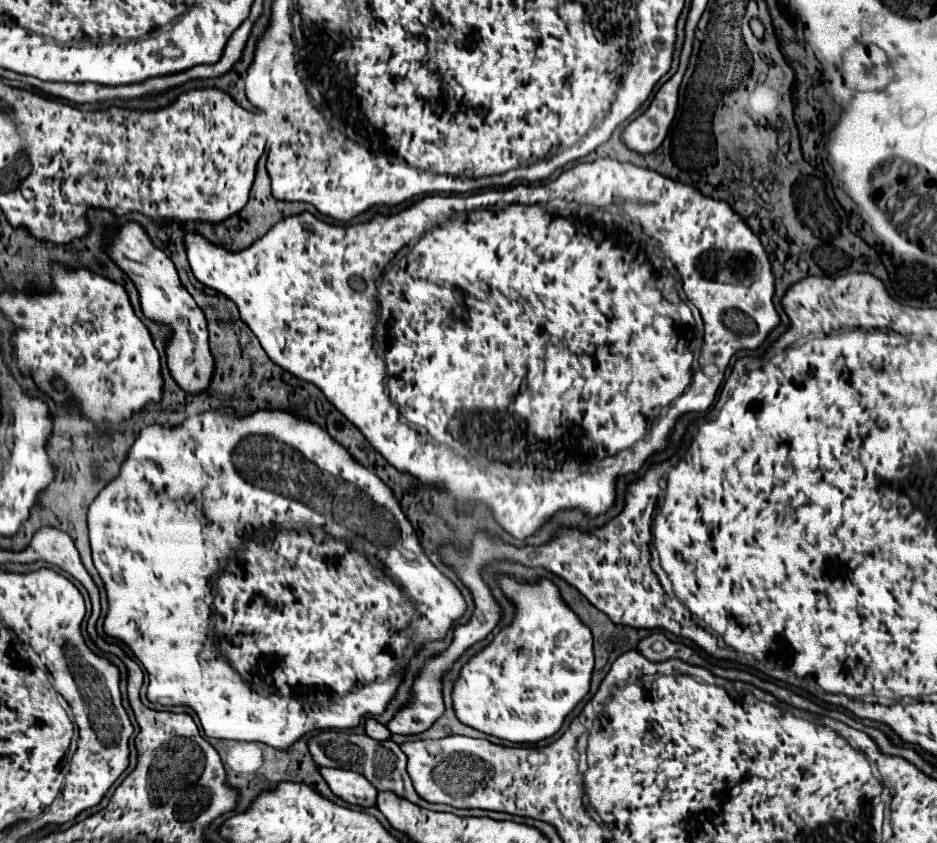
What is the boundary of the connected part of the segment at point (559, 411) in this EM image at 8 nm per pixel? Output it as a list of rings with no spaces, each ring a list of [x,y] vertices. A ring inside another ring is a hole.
[[[600,158],[600,160],[588,162],[588,164],[576,164],[574,168],[562,172],[552,182],[528,184],[528,186],[522,186],[520,183],[508,188],[493,188],[488,192],[480,192],[478,194],[478,212],[468,212],[466,216],[456,216],[454,220],[448,220],[444,224],[444,220],[448,216],[452,216],[452,212],[448,210],[448,198],[450,196],[426,196],[420,202],[412,204],[410,208],[402,210],[400,214],[376,216],[370,222],[354,224],[354,226],[334,226],[324,220],[318,220],[310,212],[302,212],[298,216],[280,220],[266,236],[256,240],[256,244],[252,244],[250,250],[242,250],[238,254],[212,244],[196,230],[184,234],[184,246],[186,246],[188,262],[197,280],[200,280],[204,286],[210,286],[210,288],[226,294],[230,300],[236,302],[242,320],[258,336],[258,340],[260,340],[262,348],[266,350],[266,354],[270,356],[270,360],[274,360],[278,366],[292,372],[300,380],[316,384],[324,392],[324,396],[336,406],[336,410],[340,410],[368,438],[368,442],[378,452],[382,452],[382,456],[394,468],[398,468],[400,472],[410,472],[424,484],[444,486],[458,500],[484,502],[494,512],[496,522],[518,540],[532,536],[558,508],[580,508],[582,512],[590,512],[590,514],[606,512],[608,506],[614,502],[614,478],[618,474],[636,472],[640,468],[640,464],[650,457],[650,454],[666,448],[666,436],[672,430],[672,426],[680,414],[700,412],[712,404],[714,394],[724,378],[724,370],[726,370],[730,358],[734,356],[734,352],[738,352],[742,348],[748,348],[748,350],[758,348],[764,342],[764,338],[768,336],[768,332],[780,324],[778,312],[772,304],[774,276],[770,272],[770,262],[766,260],[766,252],[764,252],[760,240],[750,232],[750,228],[746,228],[746,222],[738,214],[730,212],[730,206],[726,202],[706,198],[706,196],[698,194],[692,186],[684,186],[680,182],[664,178],[654,170],[640,168],[634,164],[622,164],[622,162],[616,162],[610,158]],[[556,198],[562,198],[568,202],[578,202],[578,204],[570,204],[566,208],[552,210],[552,212],[548,210],[548,206],[540,206],[542,202],[550,202]],[[616,198],[620,198],[624,202],[626,214],[630,218],[636,216],[638,220],[630,222],[618,206],[610,206],[610,208],[580,206],[580,204],[612,204]],[[532,224],[536,224],[536,228],[538,228],[536,232],[532,232],[532,228],[534,228]],[[642,232],[650,234],[652,240],[648,236],[644,236]],[[414,238],[418,242],[414,244],[410,254],[404,260],[400,260],[396,266],[390,266],[390,270],[386,270],[388,262],[404,246],[408,246],[408,242]],[[664,256],[668,260],[672,260],[672,264],[680,272],[686,298],[700,310],[700,316],[706,316],[704,342],[700,348],[698,364],[700,364],[700,368],[708,366],[708,364],[716,364],[716,370],[718,370],[716,376],[706,376],[698,368],[698,370],[694,370],[694,378],[692,378],[694,344],[698,340],[696,324],[694,324],[688,304],[682,302],[676,294],[676,288],[674,288],[676,278],[672,274],[672,266],[666,268],[668,262]],[[718,256],[750,256],[750,258],[754,258],[754,262],[760,266],[758,278],[752,280],[750,284],[718,280],[718,276],[714,272],[714,260]],[[496,294],[500,294],[500,314],[496,314],[496,310],[492,310],[492,308],[496,308]],[[640,316],[646,316],[648,334],[644,334],[646,330],[644,330],[644,324],[640,324]],[[730,320],[734,320],[732,324],[736,326],[736,330],[730,328]],[[374,326],[376,326],[376,334],[378,334],[378,346],[386,348],[386,354],[384,354],[386,364],[378,356],[378,352],[372,344]],[[386,366],[388,366],[388,374],[398,378],[398,386],[390,386],[390,390],[394,388],[392,400],[396,402],[398,408],[394,408],[394,402],[390,400],[390,394],[386,392],[386,378],[384,378]],[[402,418],[406,422],[422,426],[426,430],[426,434],[418,432],[418,428],[410,428],[410,424],[406,424]]]

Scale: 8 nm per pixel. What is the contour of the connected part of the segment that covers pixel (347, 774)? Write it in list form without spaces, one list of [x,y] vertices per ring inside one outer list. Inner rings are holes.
[[[318,766],[320,776],[326,780],[330,790],[342,798],[344,802],[358,804],[358,806],[374,806],[376,788],[360,774],[352,770],[340,770],[340,768],[326,768]]]

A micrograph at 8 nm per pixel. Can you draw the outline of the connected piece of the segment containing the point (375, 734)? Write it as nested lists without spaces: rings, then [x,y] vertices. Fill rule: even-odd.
[[[366,718],[366,720],[364,720],[364,730],[366,730],[366,734],[368,734],[370,738],[374,738],[374,740],[388,740],[388,738],[390,738],[388,728],[382,726],[380,722],[376,722],[374,718]]]

